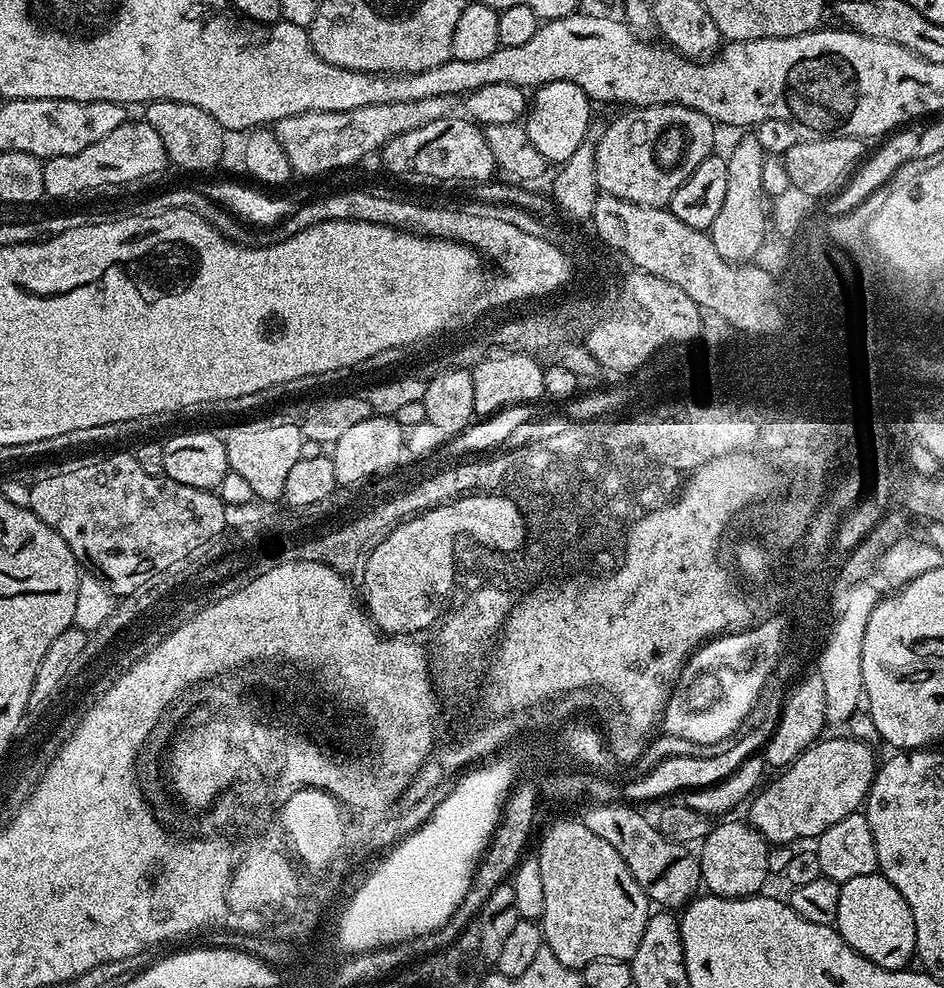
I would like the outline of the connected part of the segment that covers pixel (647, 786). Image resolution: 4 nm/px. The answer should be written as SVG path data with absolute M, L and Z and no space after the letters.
M776 678L766 681L764 689L760 692L760 701L756 703L755 709L762 712L762 726L751 731L745 739L732 751L728 751L725 755L719 755L718 758L700 758L700 757L667 757L664 761L659 761L653 768L649 769L644 775L637 775L635 778L629 779L624 788L623 799L631 802L633 805L643 805L643 800L660 800L672 798L675 792L681 794L687 793L693 788L705 788L711 784L716 784L719 780L724 780L734 770L738 770L738 766L742 766L742 762L746 762L751 756L757 755L767 744L768 739L772 737L772 732L776 728L776 721L780 718L780 710L784 706L786 699L786 688L779 684Z

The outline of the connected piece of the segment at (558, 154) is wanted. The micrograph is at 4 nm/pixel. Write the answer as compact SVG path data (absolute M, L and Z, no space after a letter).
M565 80L543 84L533 93L524 125L530 142L533 142L547 163L564 163L584 141L592 122L590 107L592 101L585 91L576 83Z

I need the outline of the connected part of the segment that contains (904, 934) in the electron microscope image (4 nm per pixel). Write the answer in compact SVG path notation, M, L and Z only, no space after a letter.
M873 874L850 878L840 885L838 918L834 927L858 954L891 972L907 969L916 956L914 914L910 914L906 898L902 898L885 876Z

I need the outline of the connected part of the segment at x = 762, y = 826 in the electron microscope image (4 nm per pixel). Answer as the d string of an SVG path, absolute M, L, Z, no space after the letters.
M844 736L828 739L821 738L809 746L793 764L789 764L777 775L780 776L777 780L769 779L751 797L752 809L749 810L747 819L752 827L767 838L769 845L792 846L795 845L795 840L811 841L818 838L830 826L834 826L834 822L842 822L842 818L857 811L867 801L868 790L872 787L878 767L878 759L876 760L875 754L872 753L871 746L863 744L860 740L847 740Z

